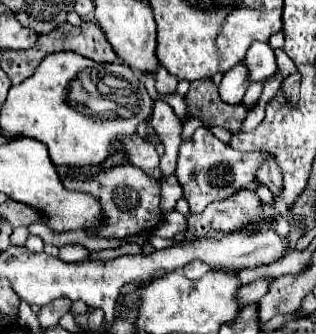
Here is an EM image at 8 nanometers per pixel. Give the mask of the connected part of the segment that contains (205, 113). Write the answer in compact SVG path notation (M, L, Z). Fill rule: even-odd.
M198 79L190 83L184 101L188 113L184 119L180 119L182 123L186 123L188 119L200 119L204 127L222 127L230 133L240 131L242 121L248 113L248 107L244 107L242 103L222 103L218 95L218 85L212 79Z

